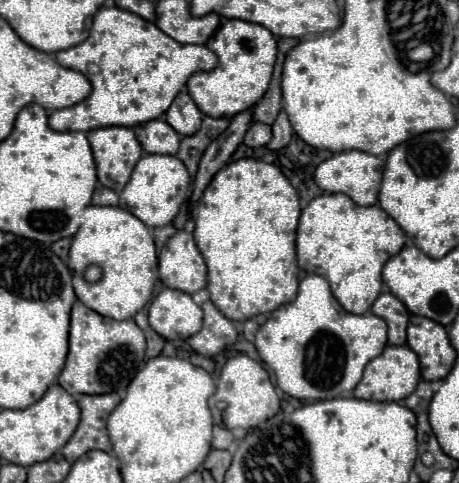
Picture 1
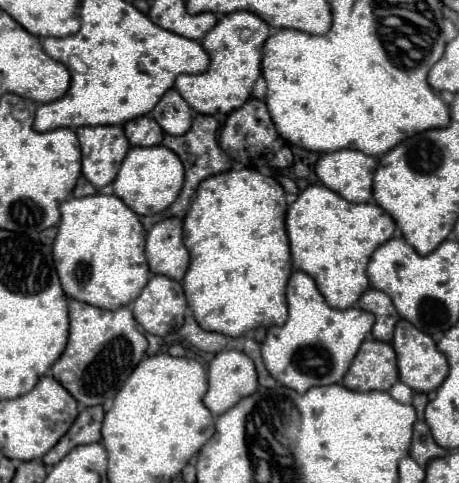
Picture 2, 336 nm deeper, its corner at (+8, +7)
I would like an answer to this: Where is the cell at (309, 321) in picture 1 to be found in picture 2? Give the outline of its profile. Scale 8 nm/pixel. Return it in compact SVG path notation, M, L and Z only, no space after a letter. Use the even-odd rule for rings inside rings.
M304 271L292 273L286 289L286 299L288 321L284 325L268 327L266 339L260 345L266 369L276 381L280 381L284 387L294 389L296 393L306 393L314 385L340 383L362 341L374 325L372 313L356 307L328 307L316 283Z

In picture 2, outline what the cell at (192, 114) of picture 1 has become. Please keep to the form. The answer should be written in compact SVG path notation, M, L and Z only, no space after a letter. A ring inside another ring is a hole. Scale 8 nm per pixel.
M170 89L168 93L164 93L160 103L156 105L156 123L168 135L180 135L190 129L192 109L180 97L180 93L176 93L176 89Z

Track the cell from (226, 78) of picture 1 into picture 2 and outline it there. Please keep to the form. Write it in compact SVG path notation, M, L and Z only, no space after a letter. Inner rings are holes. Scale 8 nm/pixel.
M250 11L224 15L202 39L202 47L210 55L210 67L200 75L178 75L174 89L188 101L188 105L204 115L226 115L244 105L260 71L262 71L262 47L268 39L268 25Z

